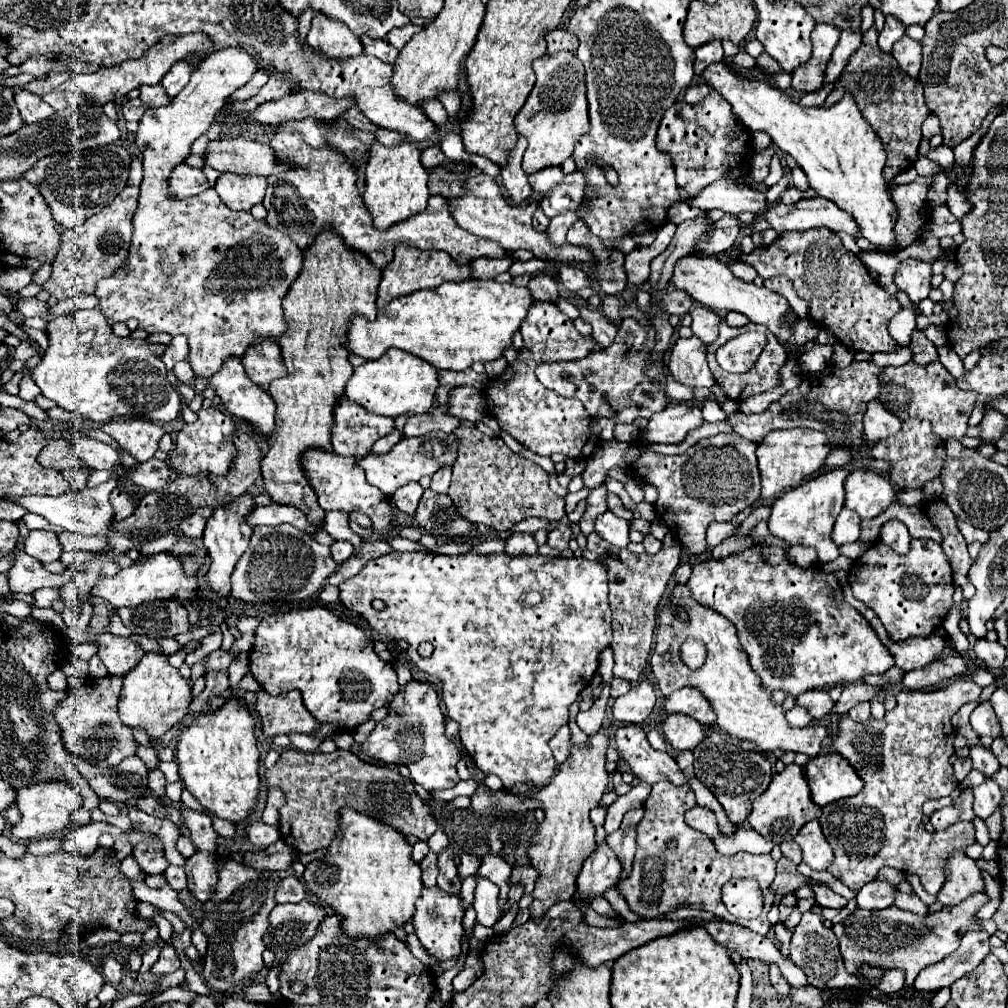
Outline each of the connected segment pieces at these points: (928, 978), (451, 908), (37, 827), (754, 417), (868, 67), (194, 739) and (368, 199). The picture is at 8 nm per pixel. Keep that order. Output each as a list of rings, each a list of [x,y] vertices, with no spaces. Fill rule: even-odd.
[[[985,930],[967,932],[961,938],[961,946],[941,962],[935,962],[919,972],[915,988],[921,992],[935,992],[951,986],[961,976],[969,974],[989,954],[989,934]]]
[[[437,886],[433,888],[423,888],[421,898],[417,900],[417,910],[413,916],[413,926],[417,932],[417,938],[421,940],[423,948],[437,958],[439,962],[445,962],[453,956],[459,956],[461,952],[461,936],[463,936],[463,916],[465,910],[461,906],[461,896],[459,894],[449,894]]]
[[[47,780],[31,784],[17,792],[17,808],[21,810],[21,820],[11,828],[11,834],[21,840],[51,838],[55,832],[65,830],[71,822],[71,814],[81,806],[81,794],[67,780]]]
[[[851,362],[847,368],[825,368],[817,374],[807,374],[803,382],[791,392],[783,394],[761,414],[743,414],[741,410],[729,414],[723,422],[733,428],[733,432],[745,436],[747,440],[759,444],[763,438],[778,429],[807,427],[819,430],[829,438],[833,448],[851,450],[851,462],[861,464],[863,446],[863,414],[867,404],[879,392],[879,366],[873,362]]]
[[[869,28],[863,32],[861,46],[851,54],[839,82],[835,82],[835,88],[829,92],[825,104],[835,104],[839,96],[851,94],[861,110],[861,114],[867,118],[867,122],[877,130],[879,138],[883,140],[883,148],[887,152],[887,174],[893,178],[905,168],[911,168],[919,156],[919,142],[921,142],[921,124],[929,116],[925,98],[923,98],[923,86],[919,80],[907,78],[895,62],[891,54],[879,52],[877,46],[877,30]]]
[[[229,700],[217,712],[203,714],[197,720],[193,720],[189,726],[185,726],[183,732],[179,734],[175,756],[179,764],[181,782],[205,810],[233,824],[249,822],[259,802],[259,772],[257,772],[259,770],[259,750],[257,750],[257,740],[255,740],[255,718],[239,700]]]
[[[375,138],[371,144],[371,158],[365,170],[365,184],[367,188],[363,192],[363,200],[377,228],[385,230],[391,224],[405,220],[417,212],[423,212],[427,208],[427,170],[421,164],[421,150],[409,140],[403,140],[401,144],[387,148]]]

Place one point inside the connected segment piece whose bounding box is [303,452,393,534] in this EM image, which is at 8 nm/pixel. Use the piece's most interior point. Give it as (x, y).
(340, 484)

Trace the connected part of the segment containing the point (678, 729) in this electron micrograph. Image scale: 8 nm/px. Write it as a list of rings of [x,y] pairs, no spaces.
[[[671,716],[663,722],[661,732],[675,750],[693,750],[705,738],[703,726],[689,716]]]

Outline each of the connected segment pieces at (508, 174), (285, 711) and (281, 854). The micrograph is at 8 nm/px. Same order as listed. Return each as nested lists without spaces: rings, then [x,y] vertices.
[[[519,136],[517,146],[509,154],[507,164],[501,166],[501,180],[503,180],[503,186],[505,186],[505,194],[515,204],[519,204],[519,202],[533,196],[533,188],[531,188],[531,184],[527,180],[529,174],[521,168],[521,158],[523,158],[525,148],[527,148],[527,140],[523,136]]]
[[[263,688],[257,692],[255,712],[259,714],[263,732],[267,738],[275,734],[289,734],[289,732],[303,732],[311,734],[319,728],[319,722],[307,708],[303,708],[301,692],[291,690],[280,696],[271,696]]]
[[[277,840],[263,852],[257,852],[257,850],[247,852],[245,864],[253,868],[263,868],[263,870],[289,870],[291,864],[295,862],[295,856],[297,856],[295,850],[289,850],[289,846],[283,844],[283,840]]]

